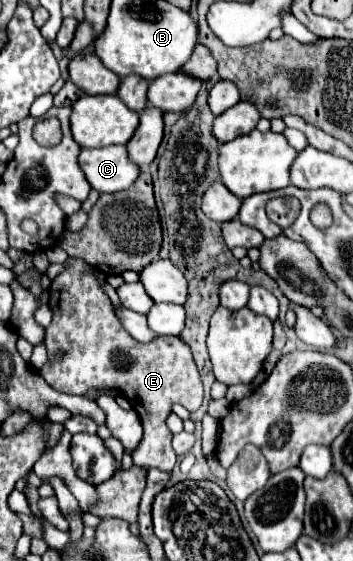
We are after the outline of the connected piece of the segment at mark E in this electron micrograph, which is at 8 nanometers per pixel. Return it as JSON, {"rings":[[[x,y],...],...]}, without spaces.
{"rings":[[[68,258],[66,270],[52,280],[48,304],[52,310],[52,322],[46,328],[44,344],[48,350],[48,364],[42,368],[42,378],[54,390],[66,392],[66,394],[86,394],[88,390],[94,390],[94,388],[120,390],[118,394],[120,396],[124,394],[124,398],[138,412],[142,426],[144,426],[144,438],[132,454],[134,464],[170,472],[176,464],[176,454],[170,446],[172,432],[166,426],[166,418],[172,412],[172,404],[182,404],[188,410],[198,410],[202,406],[202,380],[200,380],[198,368],[194,364],[194,358],[190,354],[190,348],[182,342],[180,336],[160,336],[146,344],[134,340],[122,328],[120,320],[114,316],[110,298],[98,286],[98,282],[92,274],[92,268],[86,262],[80,262],[76,258]]]}

